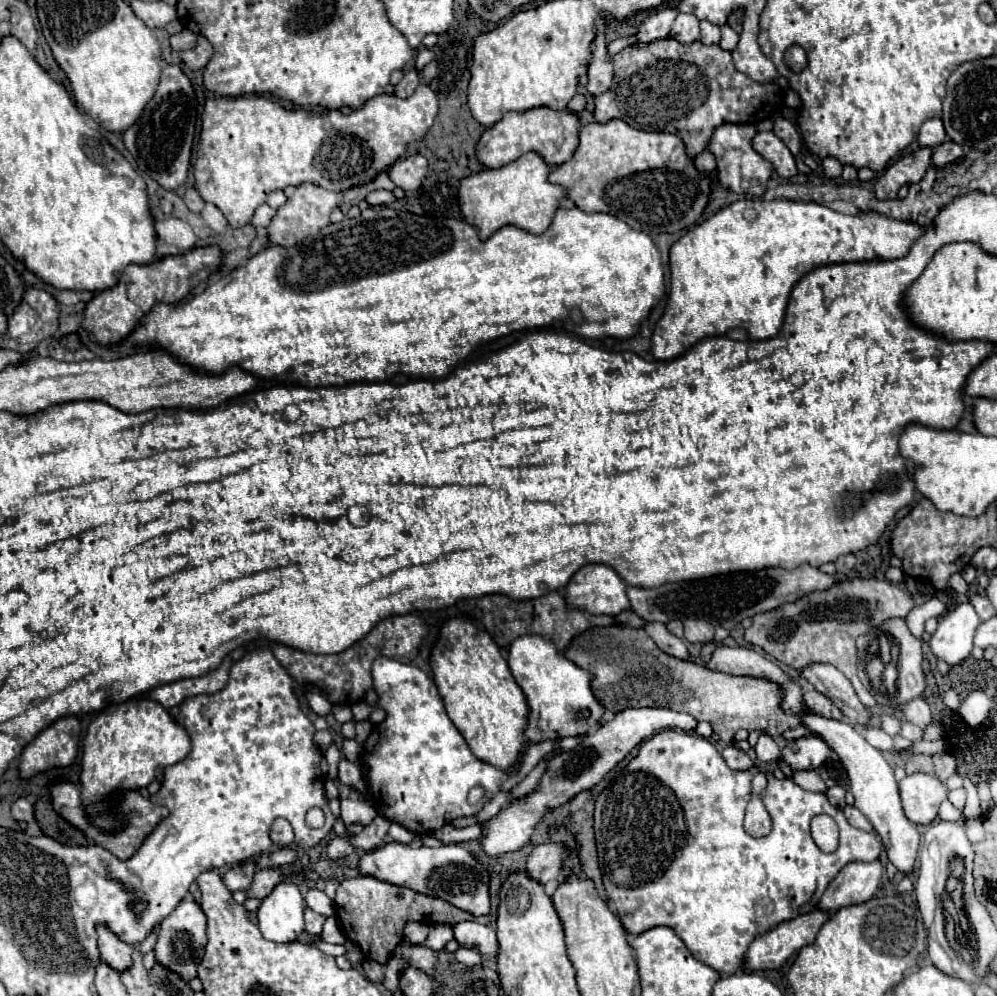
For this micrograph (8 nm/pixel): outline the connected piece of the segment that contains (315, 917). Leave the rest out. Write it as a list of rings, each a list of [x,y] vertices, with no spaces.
[[[305,908],[305,930],[309,934],[321,934],[323,932],[323,924],[325,924],[325,916],[313,912],[311,908]]]

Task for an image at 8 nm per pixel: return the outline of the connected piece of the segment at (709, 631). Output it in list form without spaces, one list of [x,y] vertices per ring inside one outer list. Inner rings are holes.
[[[689,618],[685,620],[685,638],[689,642],[699,642],[699,644],[707,644],[713,640],[713,626],[707,620],[701,618]]]

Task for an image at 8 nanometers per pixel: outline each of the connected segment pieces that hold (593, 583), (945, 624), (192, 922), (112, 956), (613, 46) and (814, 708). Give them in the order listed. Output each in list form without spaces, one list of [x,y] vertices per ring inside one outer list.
[[[585,564],[567,584],[565,598],[569,606],[591,614],[617,616],[631,606],[627,584],[605,564]]]
[[[969,602],[957,604],[947,614],[939,616],[939,626],[931,636],[931,650],[947,664],[959,664],[971,654],[973,636],[981,618]]]
[[[183,900],[179,906],[161,922],[161,934],[155,946],[157,960],[165,964],[169,970],[181,974],[185,980],[197,976],[197,966],[201,962],[201,954],[207,944],[207,916],[203,908],[195,900]]]
[[[97,924],[97,942],[99,942],[99,952],[103,962],[113,966],[117,972],[129,966],[131,946],[125,944],[117,934],[113,934],[105,924]]]
[[[631,36],[631,38],[619,38],[619,40],[609,42],[609,44],[607,44],[607,54],[609,54],[609,56],[615,56],[615,54],[621,52],[627,44],[635,44],[635,38]]]
[[[807,690],[803,694],[803,704],[807,708],[807,712],[811,714],[819,714],[819,716],[825,716],[825,718],[833,718],[833,720],[841,720],[843,714],[839,708],[833,706],[833,702],[829,698],[825,698],[821,692],[817,690]]]

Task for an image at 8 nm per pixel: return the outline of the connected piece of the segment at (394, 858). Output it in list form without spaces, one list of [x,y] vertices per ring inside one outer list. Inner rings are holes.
[[[389,842],[375,852],[367,852],[359,862],[359,872],[367,876],[377,876],[379,880],[389,880],[391,884],[413,888],[429,896],[451,902],[453,906],[471,912],[473,916],[483,916],[491,912],[489,898],[489,872],[477,856],[463,844],[443,844],[439,848],[411,848],[409,844]]]

